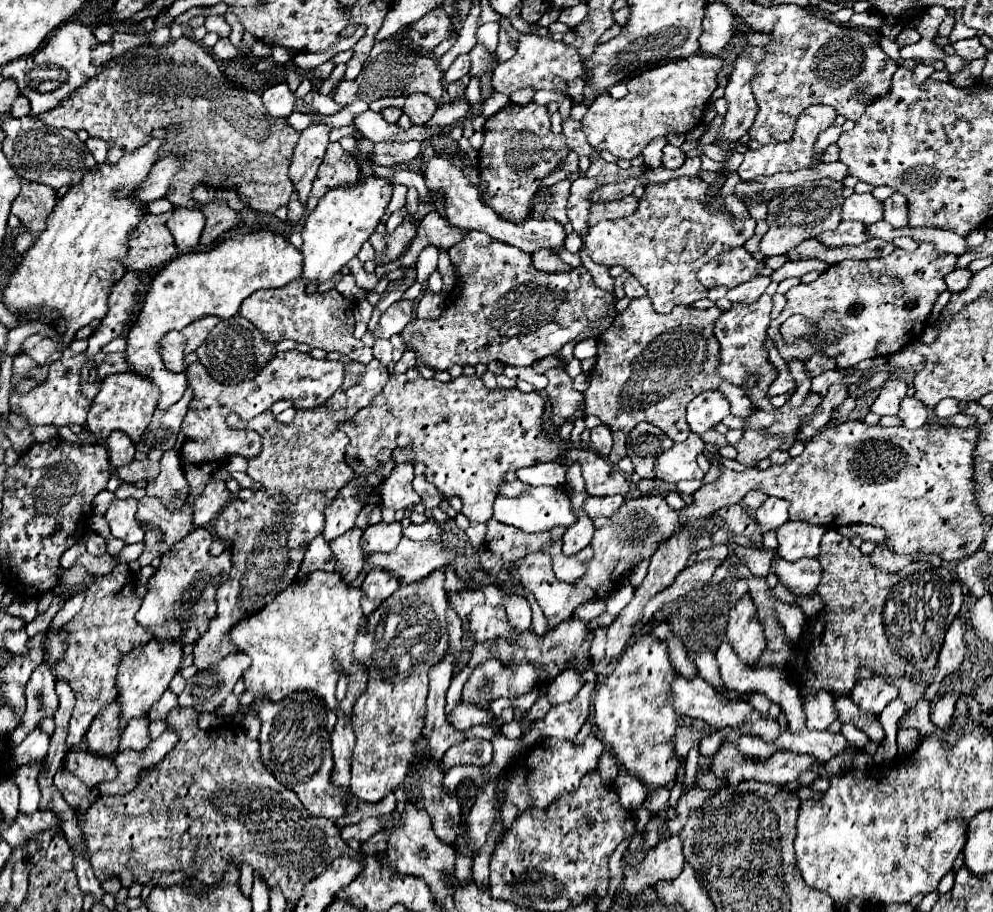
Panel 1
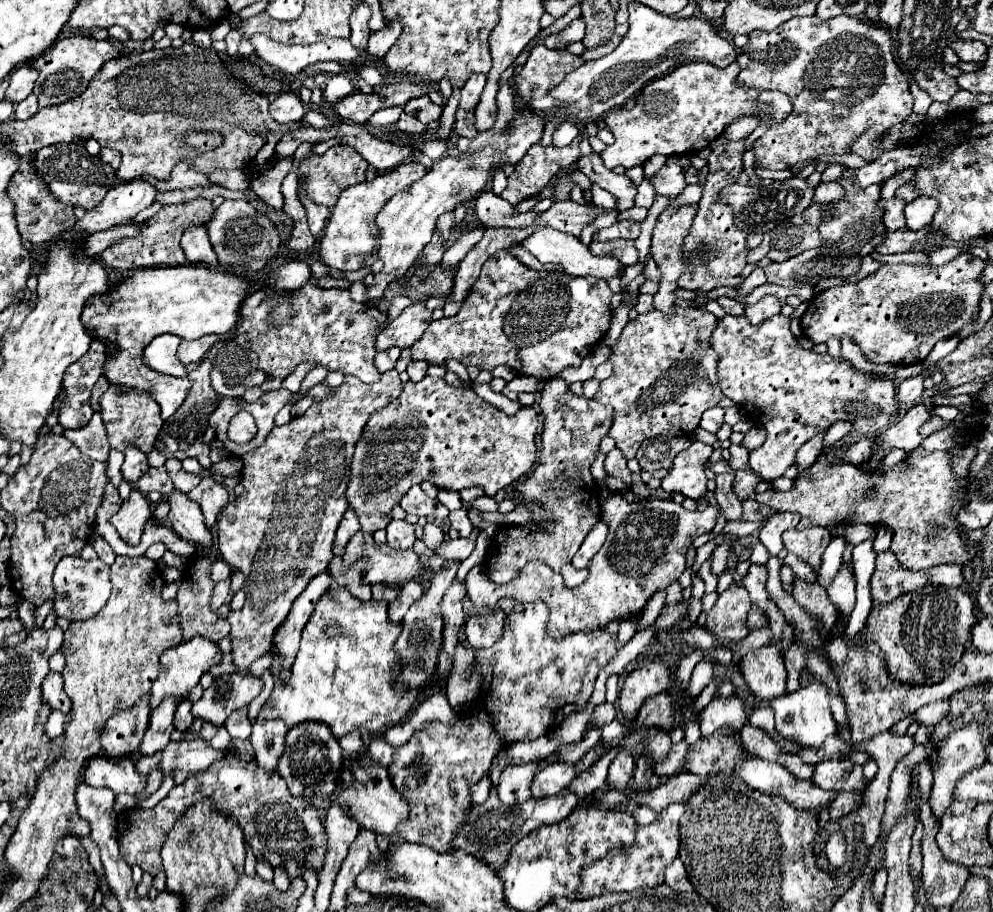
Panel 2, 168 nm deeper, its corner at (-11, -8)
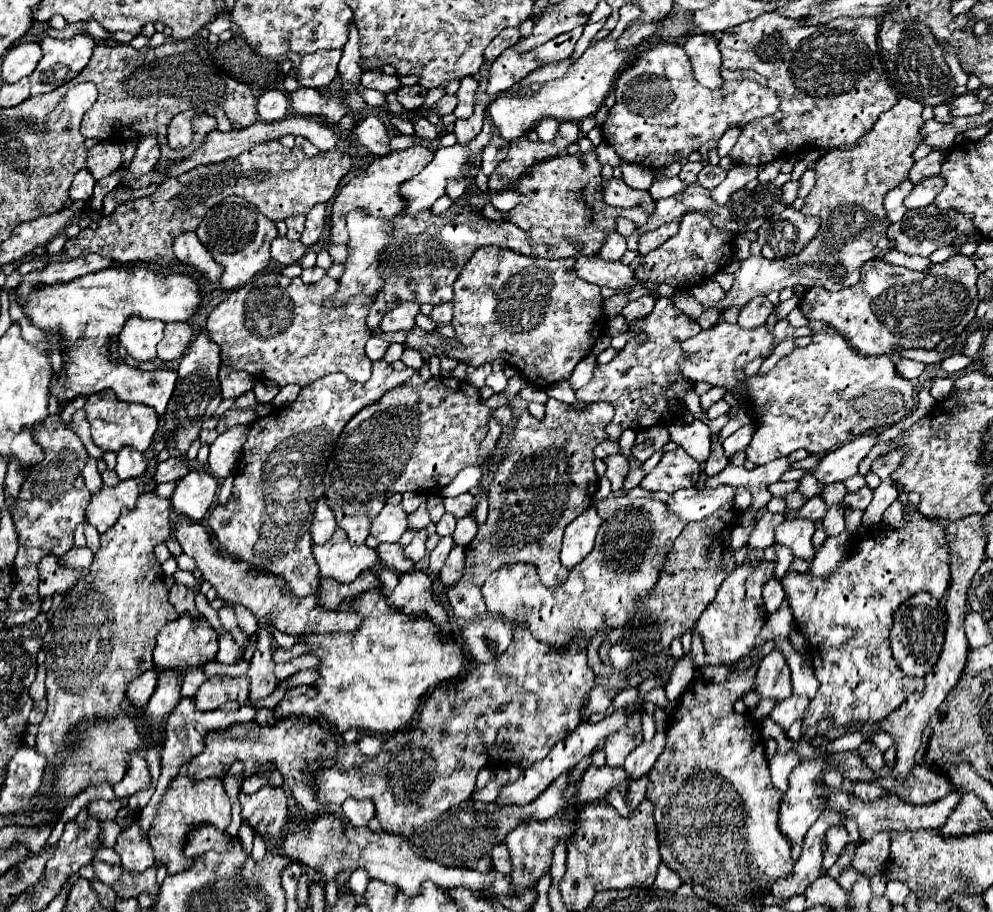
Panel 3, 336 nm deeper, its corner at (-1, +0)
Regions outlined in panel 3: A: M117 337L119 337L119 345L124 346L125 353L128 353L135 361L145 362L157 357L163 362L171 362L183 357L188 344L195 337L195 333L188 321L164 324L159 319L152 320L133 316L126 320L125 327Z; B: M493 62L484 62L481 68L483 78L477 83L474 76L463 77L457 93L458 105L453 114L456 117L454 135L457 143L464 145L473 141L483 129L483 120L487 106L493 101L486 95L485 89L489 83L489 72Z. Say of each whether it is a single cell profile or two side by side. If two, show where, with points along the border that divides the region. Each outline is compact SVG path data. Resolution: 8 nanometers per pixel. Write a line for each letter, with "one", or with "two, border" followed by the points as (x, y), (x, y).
A: two, border (165, 324), (162, 331), (163, 336), (156, 346), (157, 356)
B: two, border (479, 83), (473, 112), (464, 119), (458, 118), (456, 120)

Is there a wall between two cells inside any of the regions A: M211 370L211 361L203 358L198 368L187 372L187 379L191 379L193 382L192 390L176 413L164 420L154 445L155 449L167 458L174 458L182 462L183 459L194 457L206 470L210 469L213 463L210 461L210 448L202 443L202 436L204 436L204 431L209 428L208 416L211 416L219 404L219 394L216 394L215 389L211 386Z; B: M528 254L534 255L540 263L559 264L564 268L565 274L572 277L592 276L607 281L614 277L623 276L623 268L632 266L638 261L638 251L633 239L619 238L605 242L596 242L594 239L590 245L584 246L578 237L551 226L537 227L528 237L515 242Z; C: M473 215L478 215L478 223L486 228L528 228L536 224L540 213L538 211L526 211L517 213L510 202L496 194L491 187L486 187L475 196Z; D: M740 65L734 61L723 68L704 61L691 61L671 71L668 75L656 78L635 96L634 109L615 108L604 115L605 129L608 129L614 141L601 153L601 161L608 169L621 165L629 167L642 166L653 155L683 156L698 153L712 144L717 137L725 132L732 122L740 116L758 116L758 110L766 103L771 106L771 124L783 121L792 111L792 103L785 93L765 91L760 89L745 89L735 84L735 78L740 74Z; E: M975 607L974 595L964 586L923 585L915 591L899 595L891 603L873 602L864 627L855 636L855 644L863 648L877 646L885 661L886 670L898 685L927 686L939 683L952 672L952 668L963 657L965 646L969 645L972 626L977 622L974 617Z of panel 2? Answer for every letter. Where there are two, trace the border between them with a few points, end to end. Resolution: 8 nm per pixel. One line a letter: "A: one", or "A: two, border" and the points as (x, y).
A: one
B: two, border (588, 247), (596, 256), (602, 256), (605, 253), (612, 256), (623, 267)
C: one
D: one
E: one

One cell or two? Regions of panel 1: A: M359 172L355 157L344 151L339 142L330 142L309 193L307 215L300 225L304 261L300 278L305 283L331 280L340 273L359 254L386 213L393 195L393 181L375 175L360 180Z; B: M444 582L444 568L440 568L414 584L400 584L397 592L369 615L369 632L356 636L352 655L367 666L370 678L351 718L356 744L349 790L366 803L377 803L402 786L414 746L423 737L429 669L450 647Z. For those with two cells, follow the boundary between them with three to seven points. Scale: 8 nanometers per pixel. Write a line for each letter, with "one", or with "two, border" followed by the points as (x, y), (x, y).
A: two, border (358, 180), (333, 186), (307, 213)
B: one

